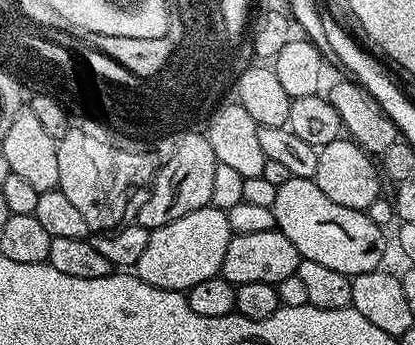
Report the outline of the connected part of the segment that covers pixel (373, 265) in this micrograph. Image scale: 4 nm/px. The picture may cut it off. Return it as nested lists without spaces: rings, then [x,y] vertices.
[[[289,178],[287,184],[277,187],[275,204],[272,208],[277,221],[276,229],[281,230],[283,236],[291,240],[291,244],[295,244],[302,258],[315,260],[319,264],[324,264],[326,268],[335,268],[335,272],[343,272],[350,276],[371,272],[382,265],[381,257],[385,254],[386,234],[383,227],[375,224],[375,220],[371,220],[366,211],[343,208],[343,204],[335,204],[335,200],[323,196],[314,179]]]

